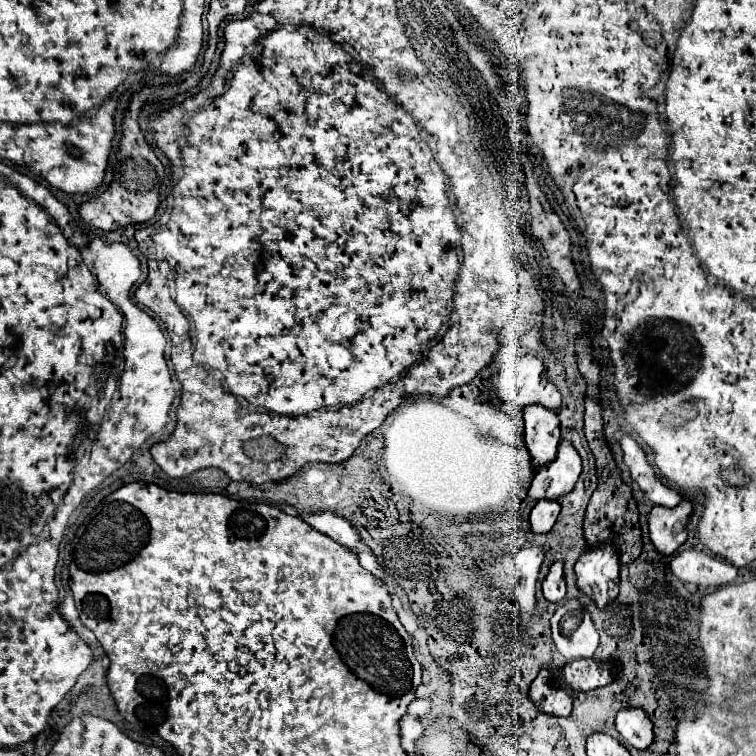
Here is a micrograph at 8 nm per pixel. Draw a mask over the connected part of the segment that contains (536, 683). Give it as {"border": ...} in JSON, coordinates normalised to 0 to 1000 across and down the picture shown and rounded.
{"border":[[[718,884],[713,894],[705,899],[702,913],[700,913],[702,926],[716,942],[731,944],[731,947],[753,947],[758,923],[745,913],[731,907],[731,886]]]}

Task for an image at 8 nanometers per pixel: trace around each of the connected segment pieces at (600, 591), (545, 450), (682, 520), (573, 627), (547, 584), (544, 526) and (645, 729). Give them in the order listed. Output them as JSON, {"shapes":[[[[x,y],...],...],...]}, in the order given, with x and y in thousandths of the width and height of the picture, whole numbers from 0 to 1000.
{"shapes":[[[[800,717],[776,725],[761,746],[763,772],[792,804],[819,786],[819,733],[813,720]]],[[[700,534],[692,540],[692,553],[694,585],[702,598],[702,614],[708,622],[713,622],[718,611],[729,611],[729,606],[734,606],[734,593],[742,579],[737,542],[721,540],[716,534]]],[[[901,661],[893,672],[864,669],[858,680],[861,717],[874,733],[893,730],[909,714],[909,690],[917,680],[917,664]]],[[[747,794],[739,799],[729,817],[729,833],[737,860],[750,873],[787,870],[792,839],[779,810],[771,810],[763,794]]],[[[734,743],[726,751],[724,765],[718,767],[718,786],[726,796],[739,799],[747,791],[747,759],[745,759],[745,743]]],[[[716,659],[708,667],[708,672],[702,675],[702,698],[705,698],[705,704],[724,706],[731,698],[739,677],[742,677],[742,667],[739,667],[737,659],[731,659],[731,661]]],[[[827,937],[816,944],[813,960],[821,976],[843,992],[853,992],[864,981],[864,958],[851,937]]]]}

